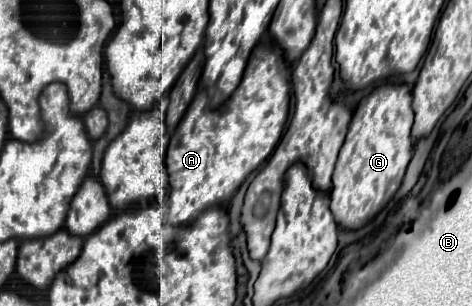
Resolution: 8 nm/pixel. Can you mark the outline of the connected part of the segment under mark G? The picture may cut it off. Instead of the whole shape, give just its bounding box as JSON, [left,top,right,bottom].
[330,83,414,229]

